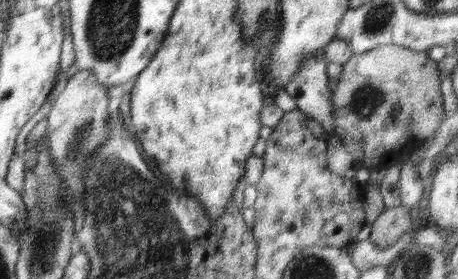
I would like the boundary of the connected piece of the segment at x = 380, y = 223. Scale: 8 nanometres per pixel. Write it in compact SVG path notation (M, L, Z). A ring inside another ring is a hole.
M402 205L386 207L372 222L369 239L379 248L390 247L411 230L412 220L408 208Z

